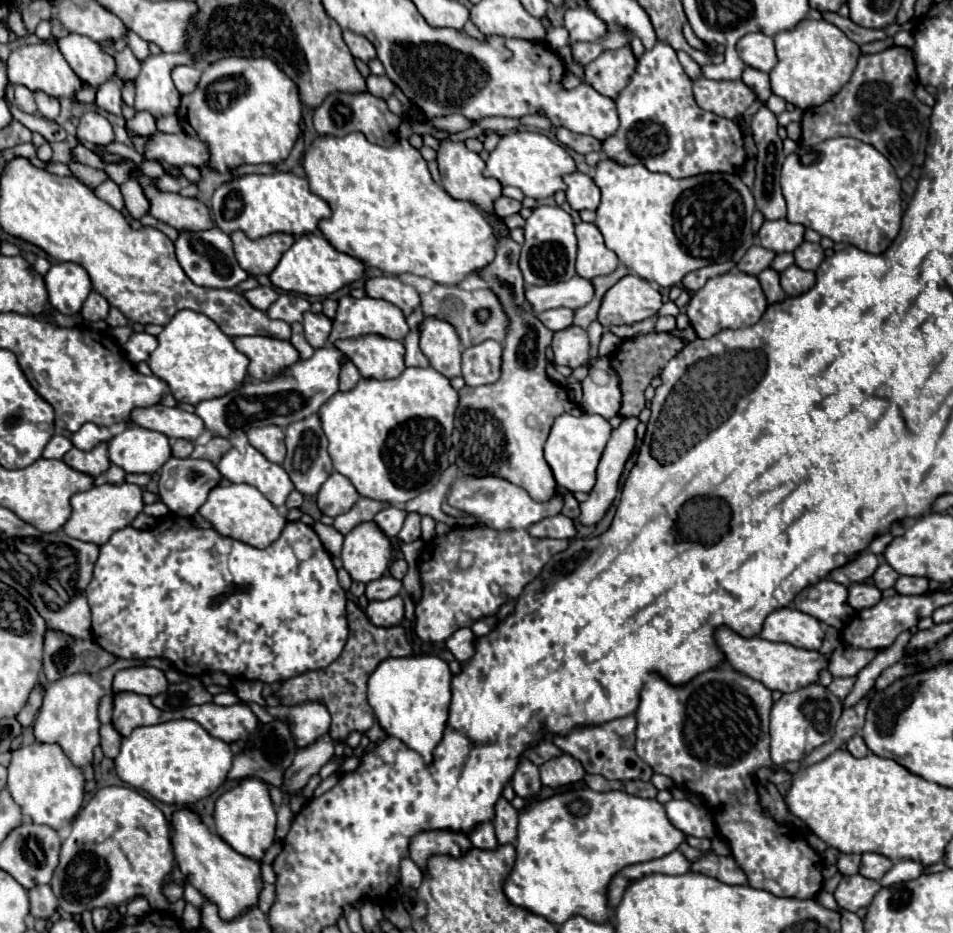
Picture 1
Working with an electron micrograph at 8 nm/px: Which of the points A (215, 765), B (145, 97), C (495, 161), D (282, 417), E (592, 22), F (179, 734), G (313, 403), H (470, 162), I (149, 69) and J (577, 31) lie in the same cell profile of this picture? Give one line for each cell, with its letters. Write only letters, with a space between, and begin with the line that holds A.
A F
B I
C
D G
E J
H

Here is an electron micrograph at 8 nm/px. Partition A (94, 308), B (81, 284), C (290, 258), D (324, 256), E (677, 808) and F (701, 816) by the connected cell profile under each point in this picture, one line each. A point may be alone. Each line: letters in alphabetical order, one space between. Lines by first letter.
A
B
C D
E F

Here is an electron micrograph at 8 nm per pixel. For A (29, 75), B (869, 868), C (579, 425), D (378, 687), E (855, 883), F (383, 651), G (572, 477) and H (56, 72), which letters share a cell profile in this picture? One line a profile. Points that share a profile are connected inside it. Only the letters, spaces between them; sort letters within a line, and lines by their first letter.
A H
B
C G
D
E
F

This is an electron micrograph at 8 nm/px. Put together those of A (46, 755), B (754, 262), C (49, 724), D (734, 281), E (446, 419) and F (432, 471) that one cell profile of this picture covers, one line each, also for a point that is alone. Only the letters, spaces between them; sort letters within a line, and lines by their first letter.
A
B
C
D
E F

